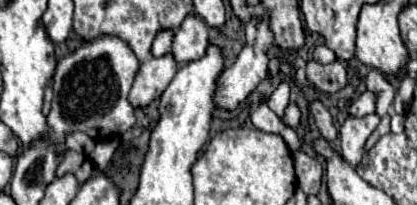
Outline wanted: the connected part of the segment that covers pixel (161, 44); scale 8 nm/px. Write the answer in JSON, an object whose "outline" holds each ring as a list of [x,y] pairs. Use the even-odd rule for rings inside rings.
{"outline":[[[163,29],[155,35],[153,45],[151,45],[151,55],[153,57],[163,57],[167,53],[171,53],[171,43],[175,37],[175,29]]]}

